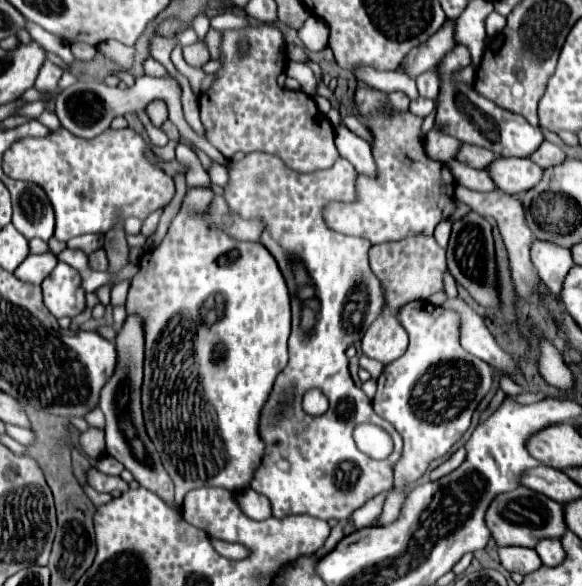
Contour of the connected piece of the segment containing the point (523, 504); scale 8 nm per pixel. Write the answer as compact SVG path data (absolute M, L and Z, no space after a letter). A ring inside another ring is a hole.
M524 486L496 496L496 500L492 500L492 504L488 506L484 520L498 546L534 548L540 538L562 538L562 534L566 532L562 504L550 500L548 496L544 496L540 492L528 490Z

